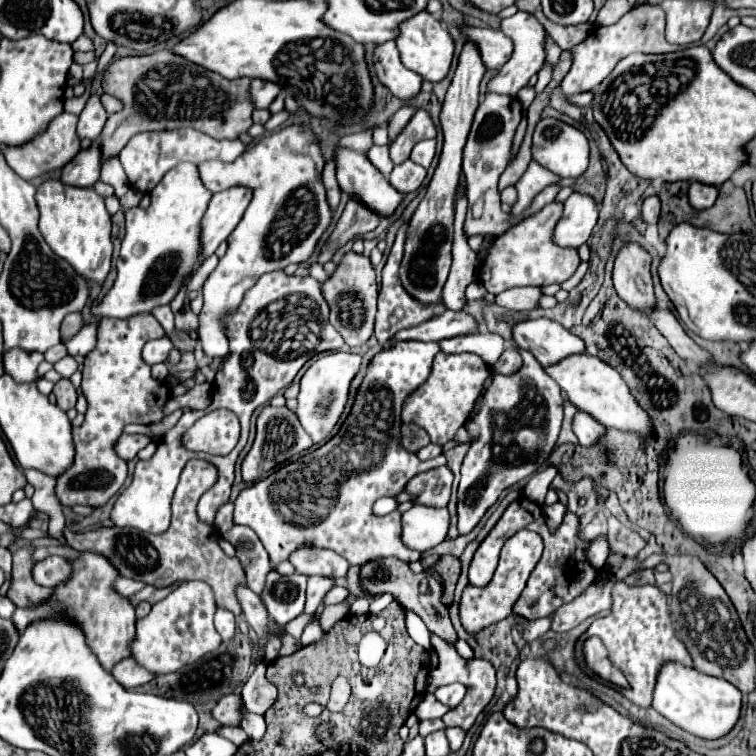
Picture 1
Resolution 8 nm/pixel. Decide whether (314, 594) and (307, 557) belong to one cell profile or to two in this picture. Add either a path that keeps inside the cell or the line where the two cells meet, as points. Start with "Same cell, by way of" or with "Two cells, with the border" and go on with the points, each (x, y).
Two cells, with the border (309, 577), (313, 575), (318, 575), (325, 576), (326, 578), (331, 578), (333, 580)

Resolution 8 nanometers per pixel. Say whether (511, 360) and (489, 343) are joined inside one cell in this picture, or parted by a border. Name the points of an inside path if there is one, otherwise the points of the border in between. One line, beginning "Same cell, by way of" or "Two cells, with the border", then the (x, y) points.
Two cells, with the border (491, 367), (498, 361), (498, 358), (502, 355), (503, 349), (506, 347), (506, 344)

